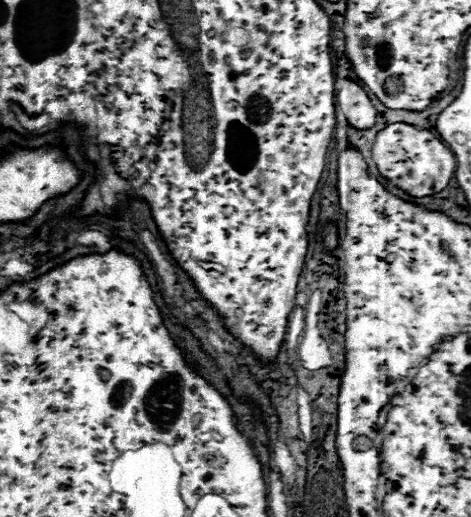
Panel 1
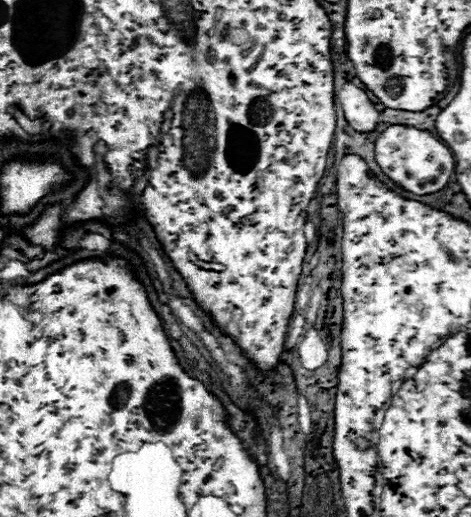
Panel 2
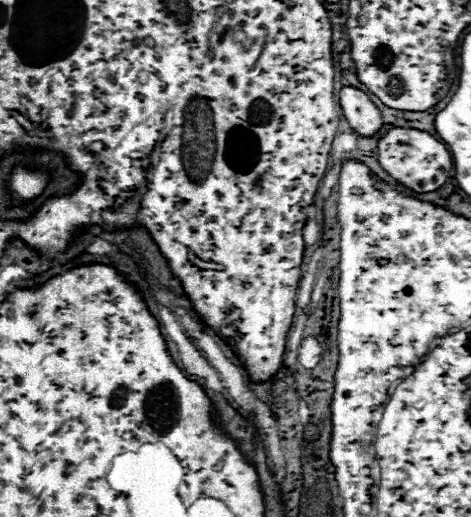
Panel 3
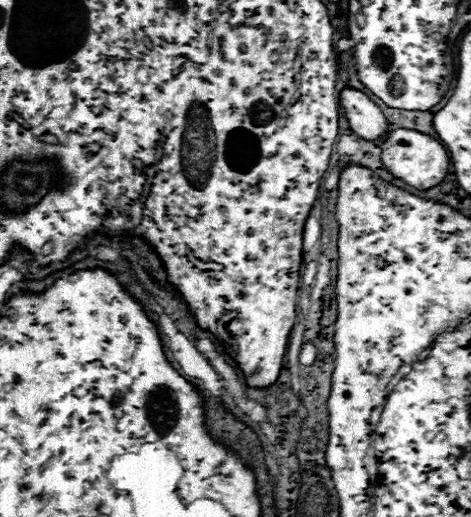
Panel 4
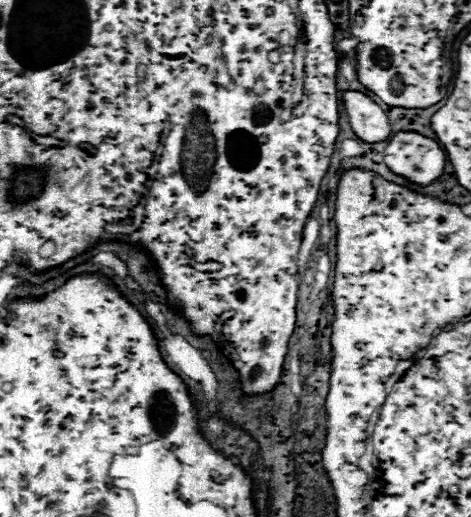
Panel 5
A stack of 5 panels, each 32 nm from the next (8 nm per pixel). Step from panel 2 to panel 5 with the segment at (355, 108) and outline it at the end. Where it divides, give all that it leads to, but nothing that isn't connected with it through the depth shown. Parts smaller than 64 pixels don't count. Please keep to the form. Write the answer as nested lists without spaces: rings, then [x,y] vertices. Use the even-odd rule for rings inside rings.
[[[348,90],[342,94],[342,104],[346,108],[354,134],[364,142],[372,142],[372,144],[384,142],[392,134],[392,128],[384,110],[366,94]]]

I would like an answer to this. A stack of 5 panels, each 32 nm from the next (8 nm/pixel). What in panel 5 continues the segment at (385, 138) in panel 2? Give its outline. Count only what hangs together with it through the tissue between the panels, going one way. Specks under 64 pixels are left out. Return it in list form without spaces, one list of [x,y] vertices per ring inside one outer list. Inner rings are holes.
[[[398,130],[386,140],[384,164],[416,186],[428,186],[444,174],[448,158],[442,146],[418,132]]]

